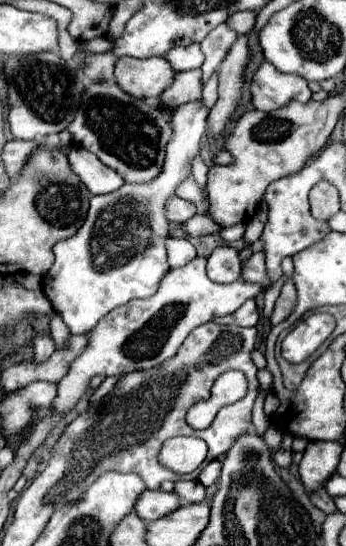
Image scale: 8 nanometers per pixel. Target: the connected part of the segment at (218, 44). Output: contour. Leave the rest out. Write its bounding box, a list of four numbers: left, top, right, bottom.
[201,23,237,81]

